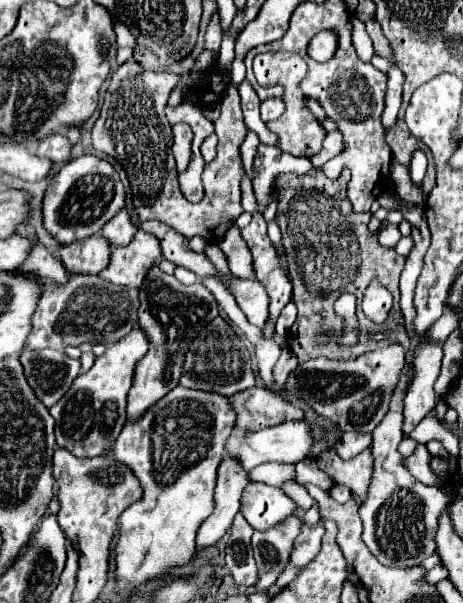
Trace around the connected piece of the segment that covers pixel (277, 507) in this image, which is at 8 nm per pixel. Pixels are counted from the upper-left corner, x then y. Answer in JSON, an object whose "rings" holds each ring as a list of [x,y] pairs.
{"rings":[[[250,481],[244,489],[240,513],[256,531],[266,531],[266,527],[282,523],[294,511],[298,511],[298,505],[280,487]]]}

